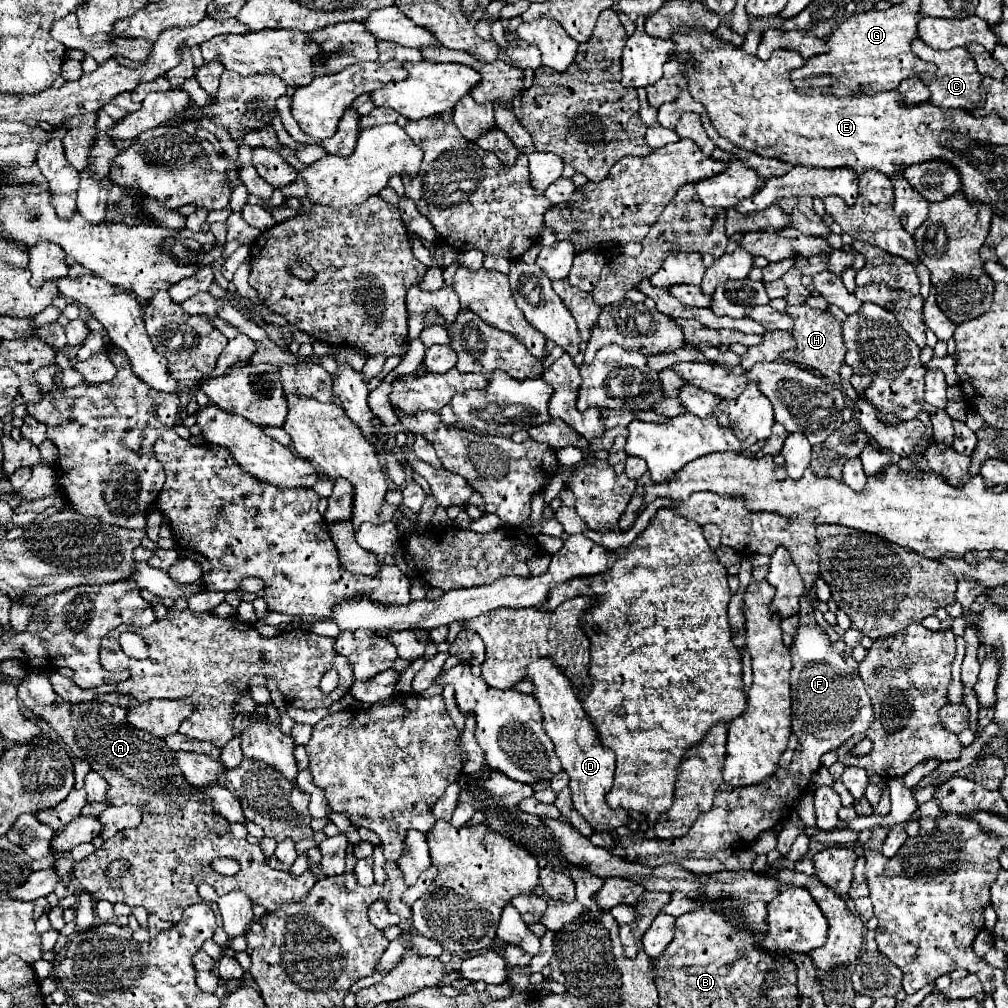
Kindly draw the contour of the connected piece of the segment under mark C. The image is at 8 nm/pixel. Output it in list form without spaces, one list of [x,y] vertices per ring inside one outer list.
[[[913,40],[913,52],[921,58],[921,60],[929,60],[937,66],[937,72],[925,72],[921,74],[921,80],[929,86],[931,90],[931,98],[929,102],[935,104],[937,108],[963,108],[963,110],[975,110],[975,108],[983,108],[985,106],[986,92],[981,86],[983,76],[979,74],[975,62],[971,60],[967,48],[953,48],[947,52],[941,50],[933,50],[929,48],[923,40]]]

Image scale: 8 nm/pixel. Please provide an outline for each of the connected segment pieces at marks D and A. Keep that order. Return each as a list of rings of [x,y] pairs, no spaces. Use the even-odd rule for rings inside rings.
[[[549,658],[533,660],[527,666],[527,676],[535,686],[535,698],[543,712],[543,728],[555,744],[557,756],[563,764],[563,770],[569,774],[569,788],[573,806],[577,812],[591,824],[597,832],[611,832],[619,826],[627,826],[631,816],[625,810],[613,810],[605,802],[605,794],[613,786],[613,772],[615,772],[615,754],[601,746],[595,728],[591,726],[589,716],[581,708],[567,676],[553,664]]]
[[[29,670],[27,678],[21,682],[19,698],[35,716],[51,724],[51,728],[69,746],[71,758],[89,762],[89,766],[111,784],[107,788],[109,804],[137,804],[143,810],[143,824],[135,830],[117,832],[89,858],[75,864],[77,880],[93,900],[143,906],[149,914],[177,924],[185,908],[203,902],[197,892],[201,882],[211,884],[217,894],[241,888],[255,904],[263,904],[268,912],[277,911],[287,902],[303,900],[313,888],[315,876],[311,870],[297,878],[287,872],[273,870],[259,846],[235,838],[229,832],[229,822],[223,816],[217,816],[217,812],[209,808],[209,800],[201,796],[201,790],[189,786],[189,782],[181,776],[175,752],[167,750],[165,740],[153,736],[151,732],[133,728],[125,720],[125,708],[99,702],[69,704],[53,692],[49,676],[37,670]],[[217,856],[235,858],[241,864],[241,870],[235,876],[217,874],[211,868],[211,860]],[[115,858],[123,858],[131,864],[131,868],[117,880],[107,878],[105,874],[109,862]]]

